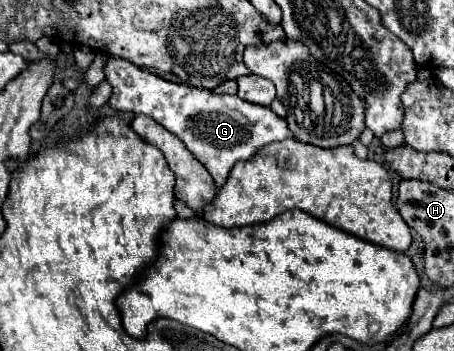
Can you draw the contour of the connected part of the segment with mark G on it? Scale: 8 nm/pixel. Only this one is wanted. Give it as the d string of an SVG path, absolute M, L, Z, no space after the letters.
M112 54L104 64L104 76L112 86L112 96L108 100L112 110L146 114L168 132L176 134L184 146L210 170L218 188L226 182L228 172L236 162L252 158L256 150L270 142L292 136L286 120L278 118L266 106L244 102L238 96L220 96L204 88L164 80L136 66L134 62L126 62L124 58L116 58Z

